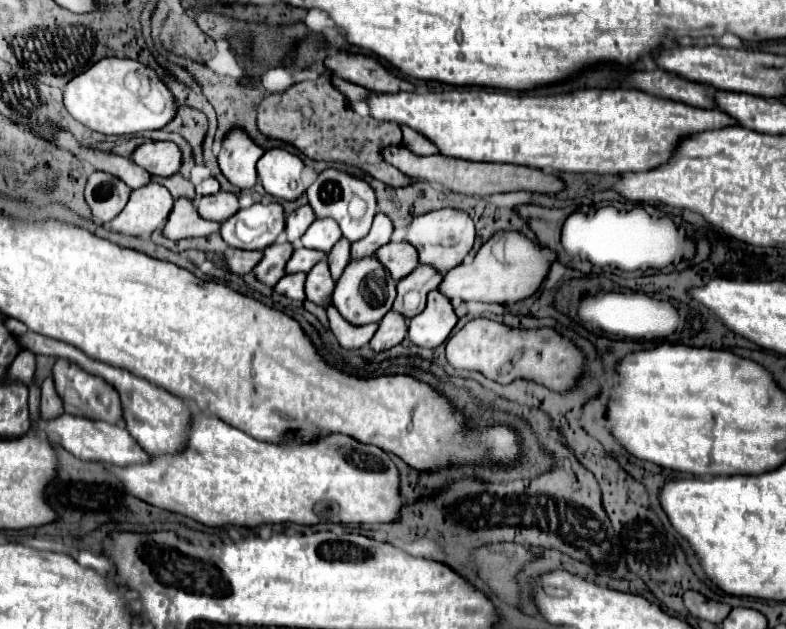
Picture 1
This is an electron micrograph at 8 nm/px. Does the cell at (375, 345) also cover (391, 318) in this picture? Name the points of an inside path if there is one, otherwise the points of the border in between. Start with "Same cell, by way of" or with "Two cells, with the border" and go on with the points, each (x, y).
Same cell, by way of (383, 332)

